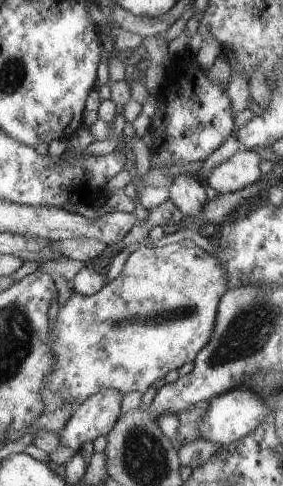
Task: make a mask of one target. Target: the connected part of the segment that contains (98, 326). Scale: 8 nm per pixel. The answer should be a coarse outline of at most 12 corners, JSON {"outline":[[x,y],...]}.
{"outline":[[142,245],[51,334],[49,412],[143,394],[209,342],[221,261]]}

